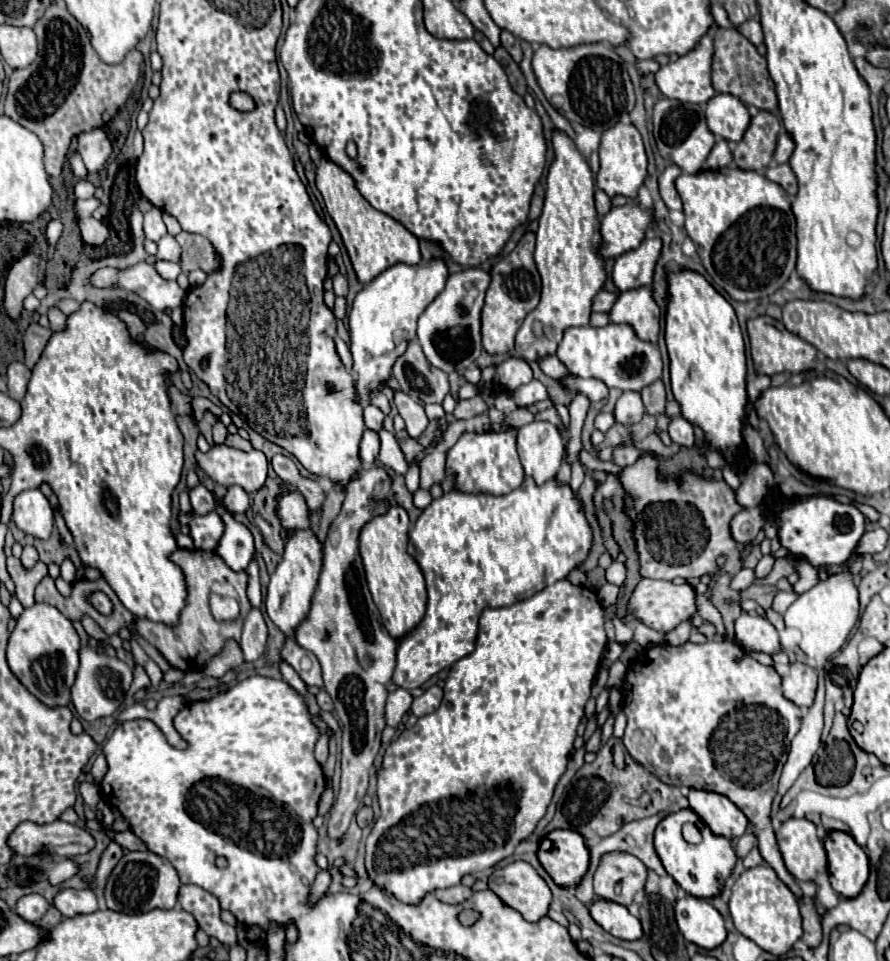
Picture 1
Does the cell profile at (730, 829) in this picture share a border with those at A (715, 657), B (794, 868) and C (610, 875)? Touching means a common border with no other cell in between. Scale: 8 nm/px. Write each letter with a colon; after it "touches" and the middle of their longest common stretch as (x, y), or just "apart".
A: touches (733, 803)
B: apart
C: apart

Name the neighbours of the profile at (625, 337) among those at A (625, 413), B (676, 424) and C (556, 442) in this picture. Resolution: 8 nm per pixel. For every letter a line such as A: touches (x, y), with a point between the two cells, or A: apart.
A: touches (630, 390)
B: apart
C: apart

